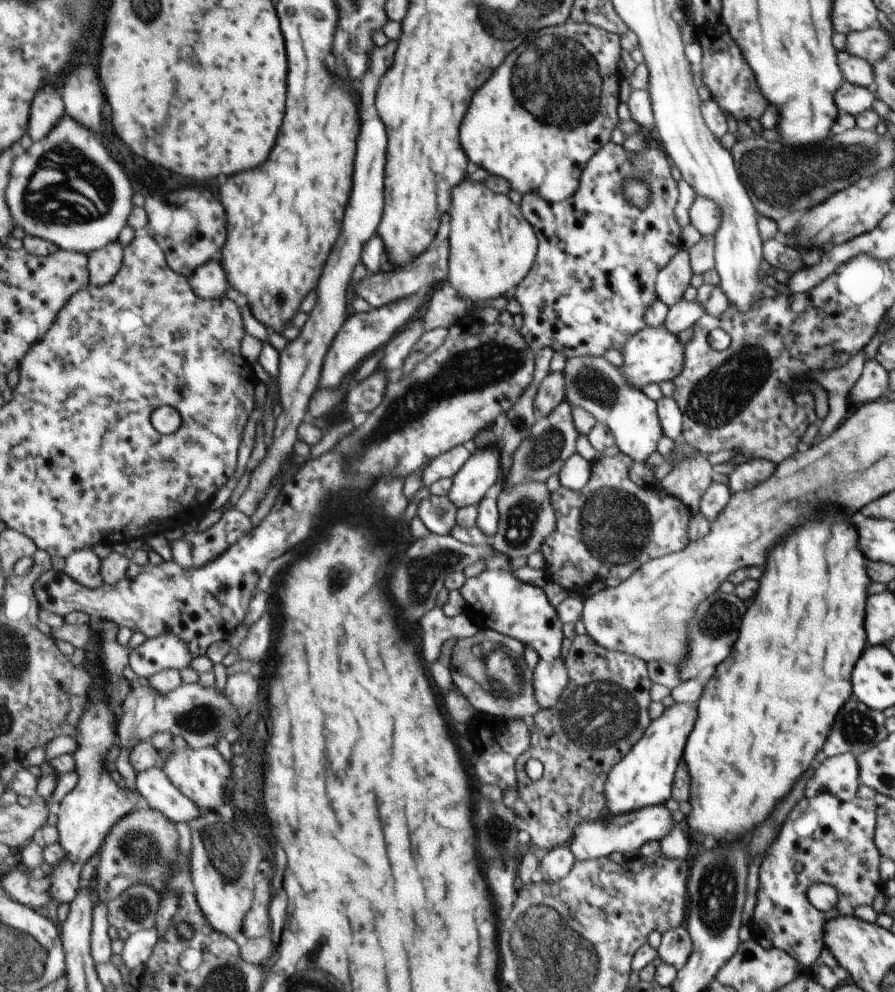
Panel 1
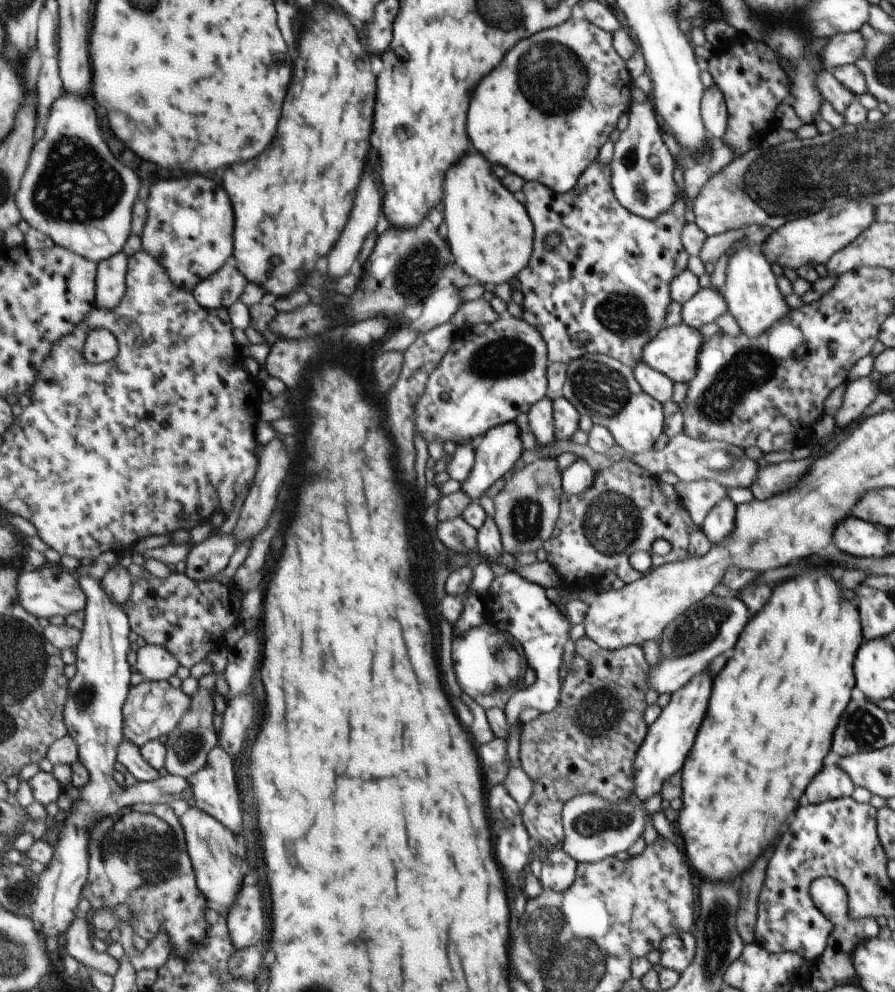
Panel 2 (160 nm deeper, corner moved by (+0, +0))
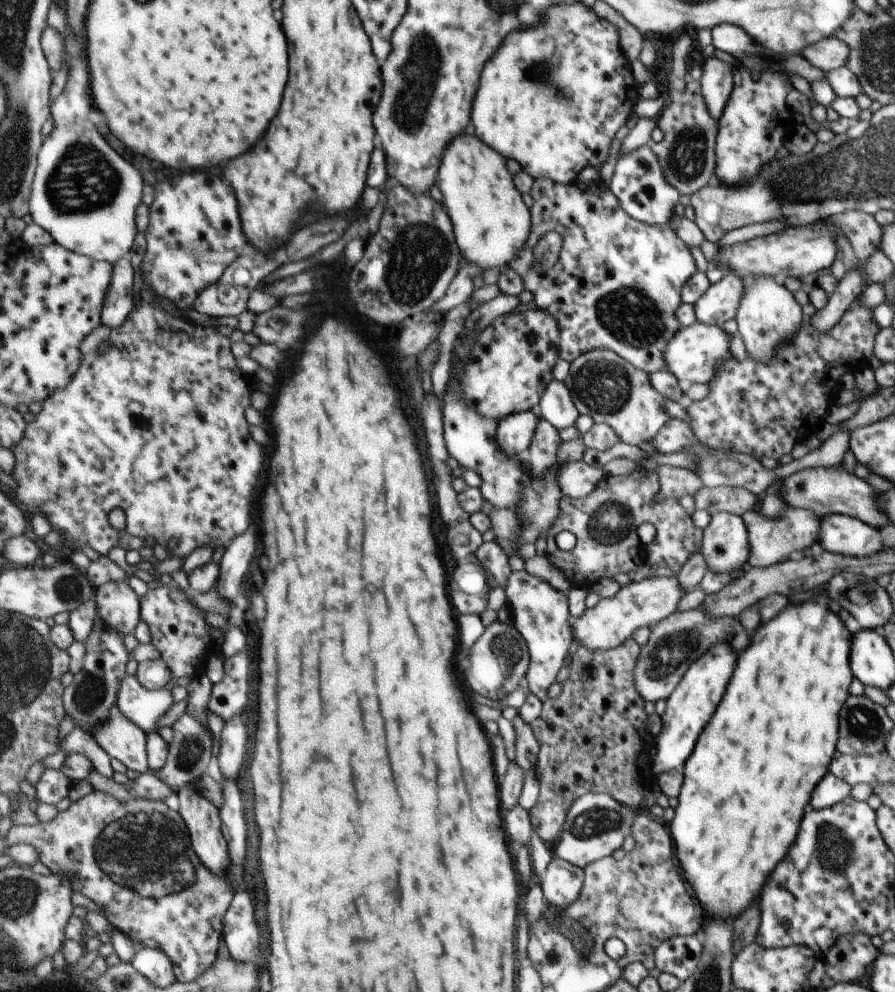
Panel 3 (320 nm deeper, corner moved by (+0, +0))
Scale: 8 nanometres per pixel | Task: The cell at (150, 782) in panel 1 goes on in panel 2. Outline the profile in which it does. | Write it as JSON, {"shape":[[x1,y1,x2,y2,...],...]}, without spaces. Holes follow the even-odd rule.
{"shape":[[125,736,117,747,117,762,123,764,138,781,154,781,163,774,145,760,142,747]]}

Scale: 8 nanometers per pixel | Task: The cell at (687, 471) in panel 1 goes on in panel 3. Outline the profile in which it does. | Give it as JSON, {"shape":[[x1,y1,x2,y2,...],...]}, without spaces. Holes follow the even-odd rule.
{"shape":[[723,485,702,486,693,498,694,510,705,510,709,515,726,512,742,517,746,512,753,510,759,497,746,488]]}

